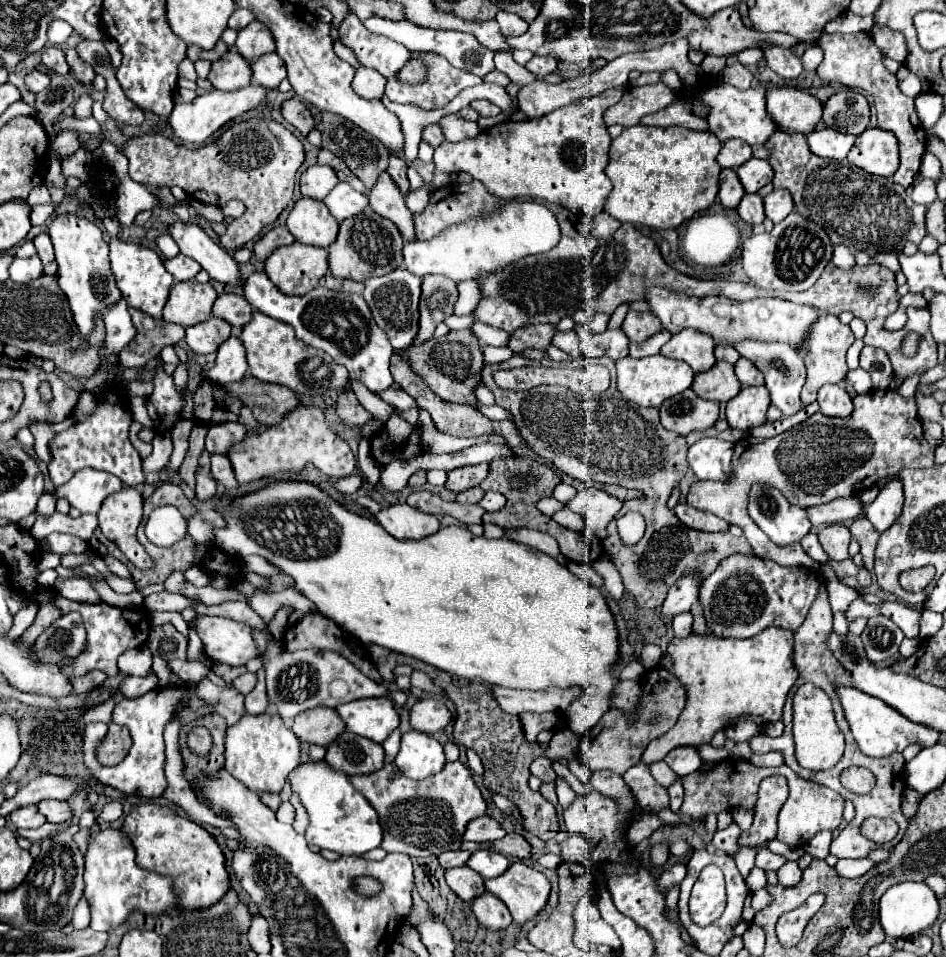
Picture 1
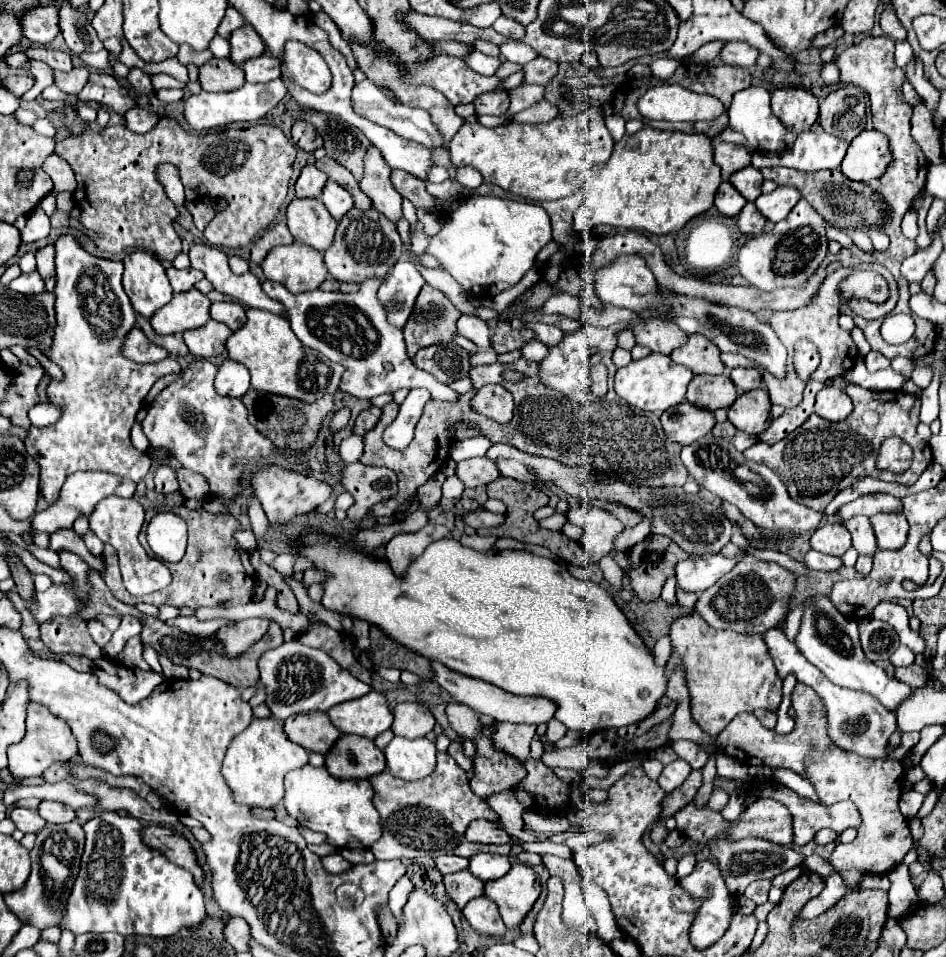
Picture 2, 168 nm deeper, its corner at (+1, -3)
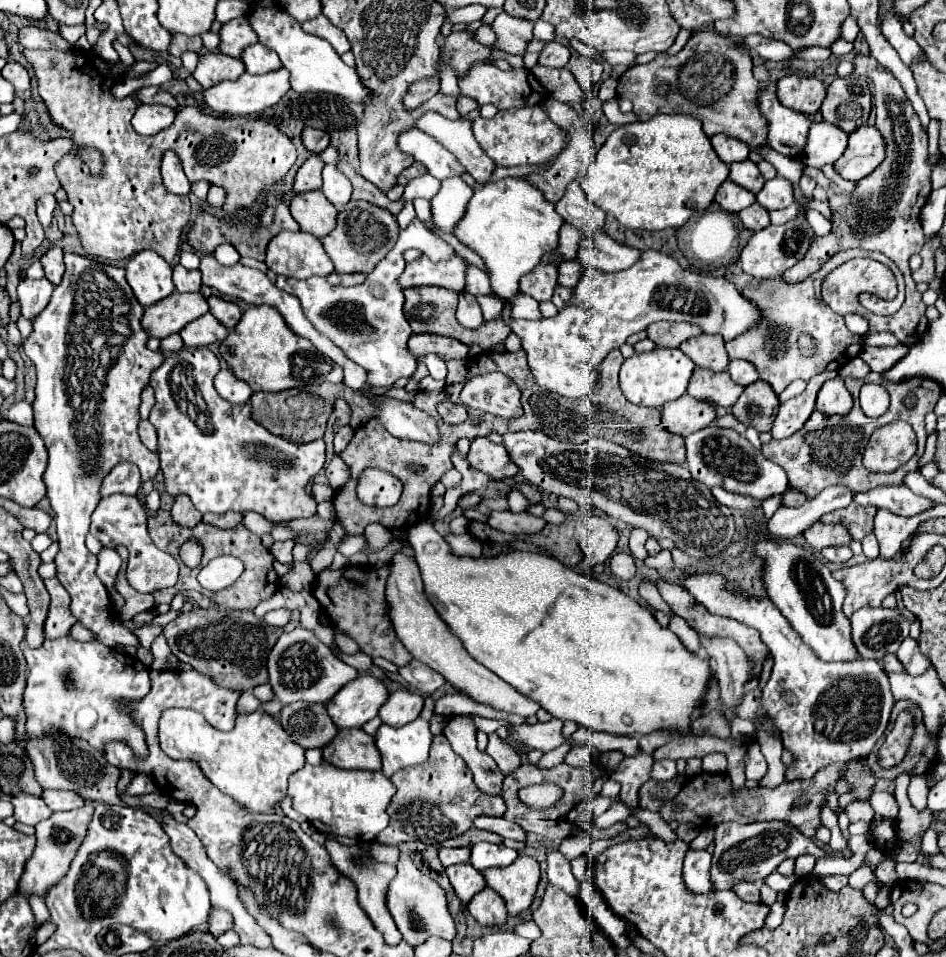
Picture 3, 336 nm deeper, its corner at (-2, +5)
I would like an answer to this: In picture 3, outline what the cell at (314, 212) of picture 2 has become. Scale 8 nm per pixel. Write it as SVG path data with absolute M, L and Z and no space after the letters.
M307 191L293 195L289 203L293 219L299 223L301 231L323 239L331 233L337 219L337 209L327 201L321 191Z

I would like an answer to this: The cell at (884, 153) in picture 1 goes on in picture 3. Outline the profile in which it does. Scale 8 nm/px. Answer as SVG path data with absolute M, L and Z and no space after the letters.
M861 125L849 135L849 145L839 161L835 161L835 171L849 181L859 181L875 171L885 159L883 135L871 127Z

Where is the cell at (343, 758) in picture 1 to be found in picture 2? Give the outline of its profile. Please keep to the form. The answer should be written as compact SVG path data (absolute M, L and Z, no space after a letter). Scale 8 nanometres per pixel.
M342 735L326 755L326 769L338 779L368 779L382 773L386 761L372 739Z

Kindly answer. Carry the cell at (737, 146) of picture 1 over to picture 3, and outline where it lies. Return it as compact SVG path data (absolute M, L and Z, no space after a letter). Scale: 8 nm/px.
M715 135L711 139L713 149L717 151L719 159L725 161L727 165L737 163L737 161L745 161L749 157L749 145L745 145L743 141L735 139L735 137L727 137L727 135Z

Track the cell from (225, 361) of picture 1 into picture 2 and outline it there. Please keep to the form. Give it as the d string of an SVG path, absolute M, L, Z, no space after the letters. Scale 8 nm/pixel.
M226 359L222 367L218 369L216 381L214 381L216 393L222 393L226 397L242 397L250 389L250 373L244 369L244 365Z

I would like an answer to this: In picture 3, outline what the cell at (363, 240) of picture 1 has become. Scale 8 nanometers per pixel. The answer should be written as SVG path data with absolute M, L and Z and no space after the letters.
M349 201L337 215L337 227L323 239L323 247L337 273L371 273L375 265L393 249L399 237L395 215L367 201Z

